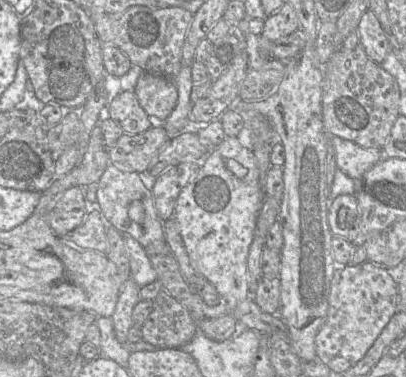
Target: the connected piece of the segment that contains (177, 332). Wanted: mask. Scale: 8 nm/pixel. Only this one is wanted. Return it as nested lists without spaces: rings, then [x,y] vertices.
[[[164,289],[153,301],[154,307],[142,325],[143,340],[162,349],[181,348],[190,342],[198,323],[189,311]]]

